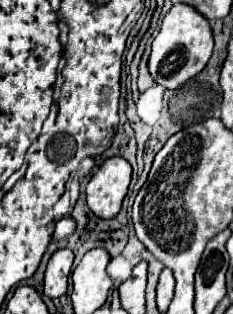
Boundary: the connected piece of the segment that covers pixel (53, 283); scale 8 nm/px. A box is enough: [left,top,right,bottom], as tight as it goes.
[44,248,74,298]

